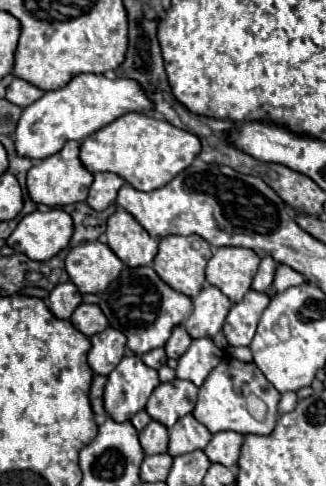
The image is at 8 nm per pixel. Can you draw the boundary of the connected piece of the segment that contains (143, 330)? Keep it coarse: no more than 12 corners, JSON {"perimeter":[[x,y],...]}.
{"perimeter":[[151,266],[125,268],[101,294],[133,354],[165,346],[191,300]]}

